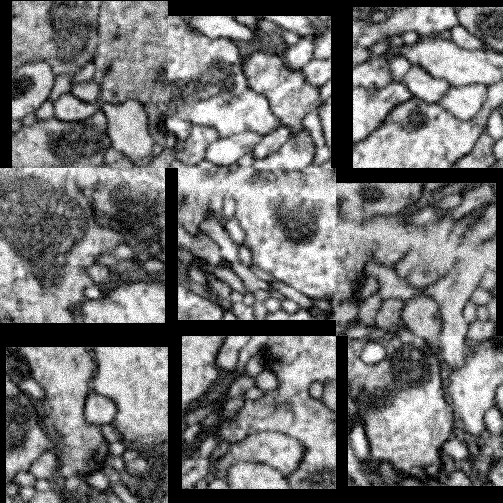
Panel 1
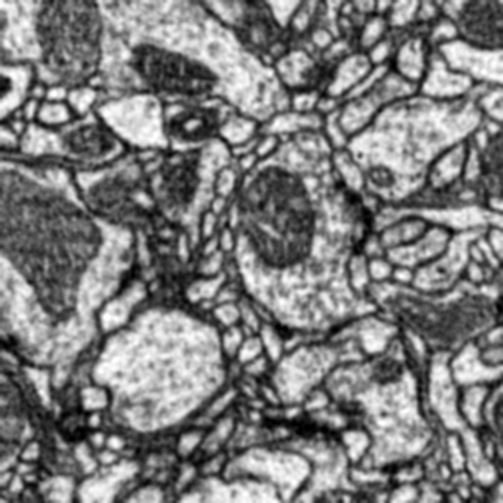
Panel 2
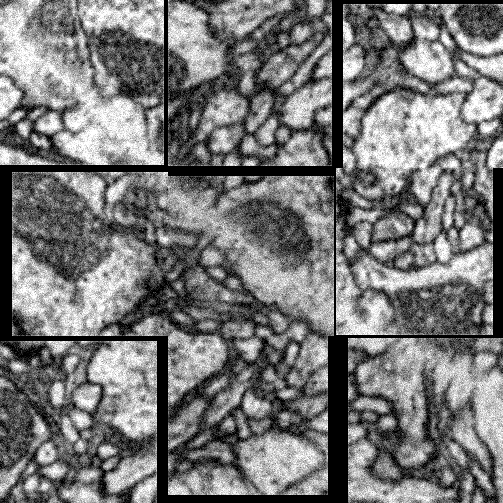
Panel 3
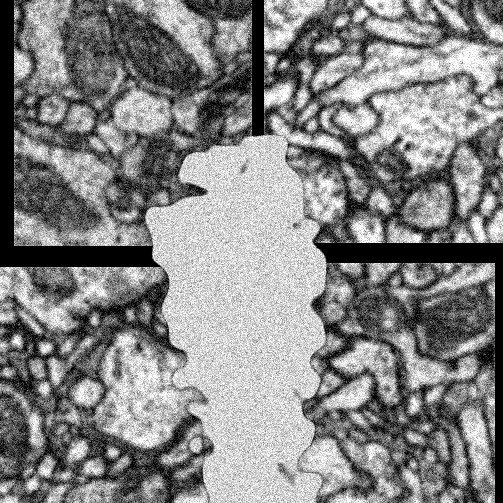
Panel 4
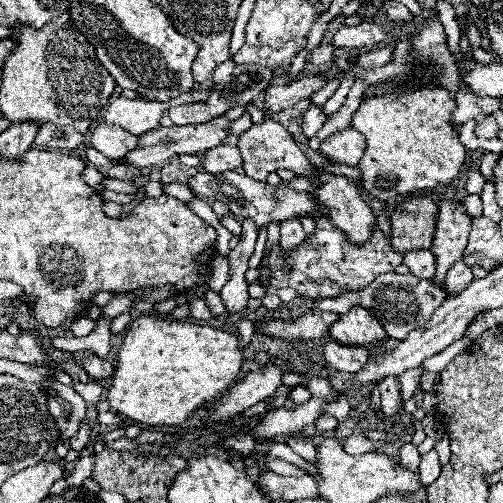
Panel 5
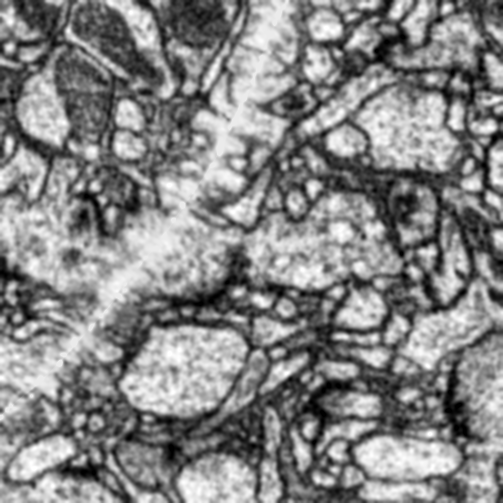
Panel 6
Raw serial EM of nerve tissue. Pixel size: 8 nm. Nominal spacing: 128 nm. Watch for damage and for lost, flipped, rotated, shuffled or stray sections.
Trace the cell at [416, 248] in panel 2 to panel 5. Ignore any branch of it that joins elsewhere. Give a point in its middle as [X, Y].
[324, 267]

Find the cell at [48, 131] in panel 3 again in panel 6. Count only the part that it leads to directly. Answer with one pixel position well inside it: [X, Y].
[27, 170]

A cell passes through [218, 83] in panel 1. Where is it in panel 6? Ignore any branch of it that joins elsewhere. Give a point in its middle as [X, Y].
[121, 33]

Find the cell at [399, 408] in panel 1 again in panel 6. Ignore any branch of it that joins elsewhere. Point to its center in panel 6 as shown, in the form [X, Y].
[365, 310]

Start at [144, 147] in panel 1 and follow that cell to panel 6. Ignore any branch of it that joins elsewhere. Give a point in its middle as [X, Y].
[130, 115]

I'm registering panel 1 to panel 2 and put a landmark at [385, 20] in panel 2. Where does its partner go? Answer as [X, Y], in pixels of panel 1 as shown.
[395, 23]

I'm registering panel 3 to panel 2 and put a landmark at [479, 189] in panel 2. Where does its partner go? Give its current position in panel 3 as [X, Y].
[458, 184]

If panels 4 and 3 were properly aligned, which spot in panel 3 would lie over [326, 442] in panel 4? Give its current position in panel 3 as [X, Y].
[315, 431]

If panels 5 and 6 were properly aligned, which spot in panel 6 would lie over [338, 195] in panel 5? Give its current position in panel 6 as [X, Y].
[345, 178]

